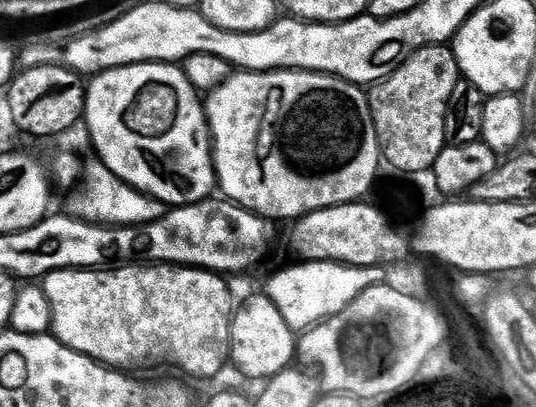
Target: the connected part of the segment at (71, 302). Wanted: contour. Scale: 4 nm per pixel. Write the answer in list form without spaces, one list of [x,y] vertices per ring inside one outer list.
[[[168,263],[157,265],[123,265],[113,269],[67,269],[53,271],[41,280],[40,286],[46,292],[48,305],[52,305],[52,334],[60,340],[68,349],[76,353],[84,353],[92,357],[104,367],[115,369],[134,369],[130,367],[142,367],[145,363],[171,363],[198,379],[210,379],[222,371],[222,366],[227,366],[230,357],[230,323],[234,320],[236,302],[230,287],[225,283],[221,274],[213,271],[203,271],[200,267],[176,267]]]

